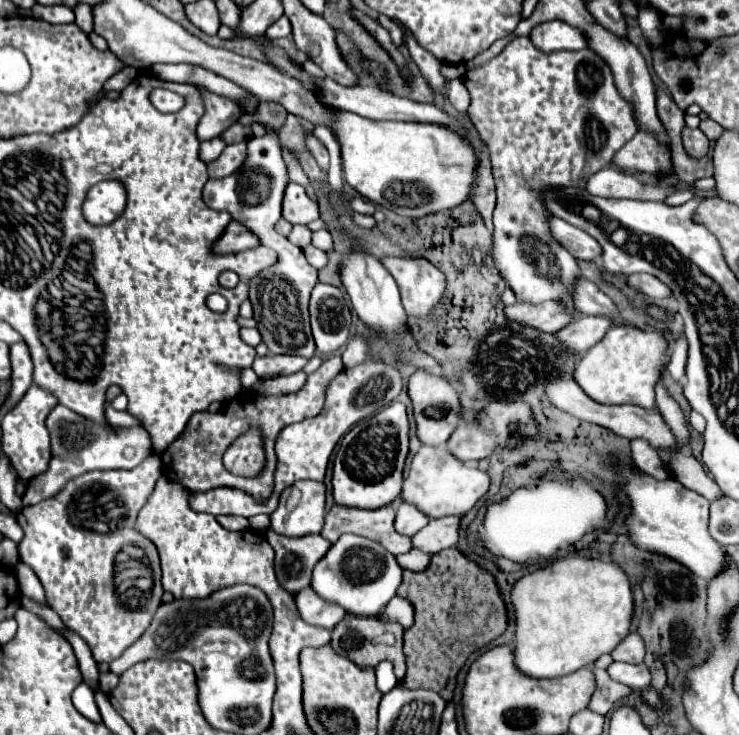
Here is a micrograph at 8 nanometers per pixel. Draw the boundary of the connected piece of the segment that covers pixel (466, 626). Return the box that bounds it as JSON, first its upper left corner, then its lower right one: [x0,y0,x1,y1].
[396,547,506,701]

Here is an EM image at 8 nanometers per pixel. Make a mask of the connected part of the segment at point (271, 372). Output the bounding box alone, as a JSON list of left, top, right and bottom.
[254,355,308,379]

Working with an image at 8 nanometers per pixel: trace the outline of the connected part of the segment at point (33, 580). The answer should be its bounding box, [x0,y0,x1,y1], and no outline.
[16,563,48,605]

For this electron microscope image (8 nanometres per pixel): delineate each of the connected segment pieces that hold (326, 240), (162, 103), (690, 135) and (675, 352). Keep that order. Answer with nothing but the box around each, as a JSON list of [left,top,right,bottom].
[[312,229,334,253],[150,88,185,113],[682,127,710,157],[668,337,688,381]]

